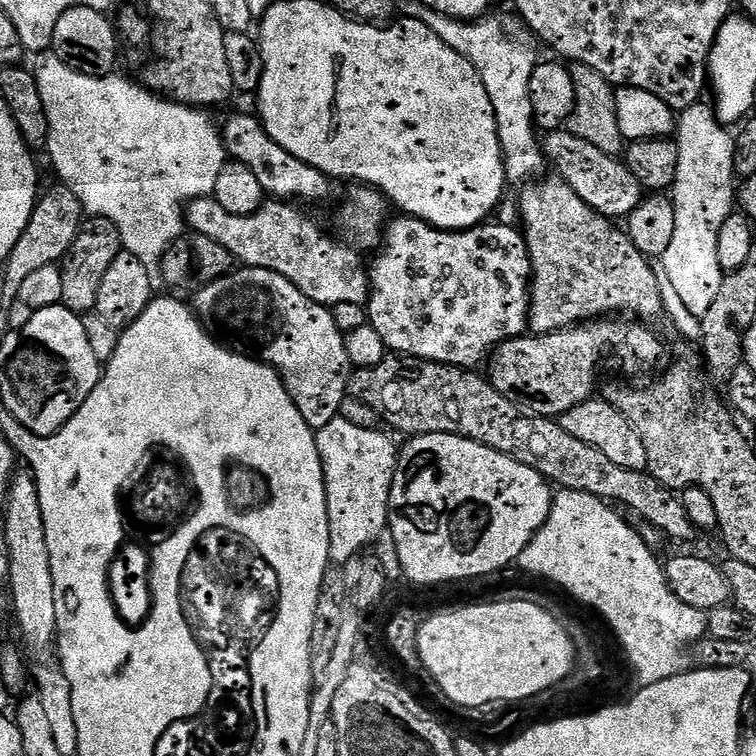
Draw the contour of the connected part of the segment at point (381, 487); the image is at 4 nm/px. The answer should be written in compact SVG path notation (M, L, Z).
M339 415L334 418L334 422L326 422L326 426L318 429L316 445L318 454L322 458L324 481L326 482L326 502L328 503L328 521L330 522L328 559L333 565L343 566L348 559L361 555L367 544L372 544L380 535L385 535L388 527L388 503L396 473L398 450L391 444L387 431L374 428L362 430L362 426L354 426Z

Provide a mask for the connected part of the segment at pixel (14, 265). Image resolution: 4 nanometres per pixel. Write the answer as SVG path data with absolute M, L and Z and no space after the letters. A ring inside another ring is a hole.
M63 186L55 187L49 192L47 189L37 199L30 222L26 230L22 230L22 238L18 238L14 250L8 255L8 263L3 265L2 278L6 282L6 298L10 302L19 297L22 282L26 282L26 277L34 274L34 270L42 270L42 266L63 261L70 246L74 246L74 242L79 238L80 229L84 226L86 213L74 190Z

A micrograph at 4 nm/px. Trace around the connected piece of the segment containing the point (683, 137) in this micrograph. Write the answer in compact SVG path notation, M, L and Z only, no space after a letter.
M701 102L683 109L676 121L674 139L678 146L678 174L670 189L670 199L674 206L674 239L662 257L662 266L656 268L658 290L664 303L663 315L672 319L672 324L692 342L702 338L700 317L710 310L714 298L718 298L718 290L722 290L725 273L718 262L718 230L722 230L722 222L733 215L734 201L738 192L732 188L732 176L736 171L736 136L725 125L716 119L716 110L711 103Z

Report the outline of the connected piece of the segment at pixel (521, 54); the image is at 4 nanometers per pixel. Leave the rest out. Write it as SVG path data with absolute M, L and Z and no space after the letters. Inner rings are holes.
M417 8L415 19L430 25L446 46L462 54L462 58L469 60L474 70L478 70L486 86L486 94L490 94L490 106L494 106L507 183L527 185L537 175L535 172L546 164L530 102L530 74L534 74L538 63L537 45L530 39L529 33L522 30L521 21L516 18L512 21L499 20L496 14L492 14L470 21L456 20L452 16L443 16L441 12L433 12L431 8Z

